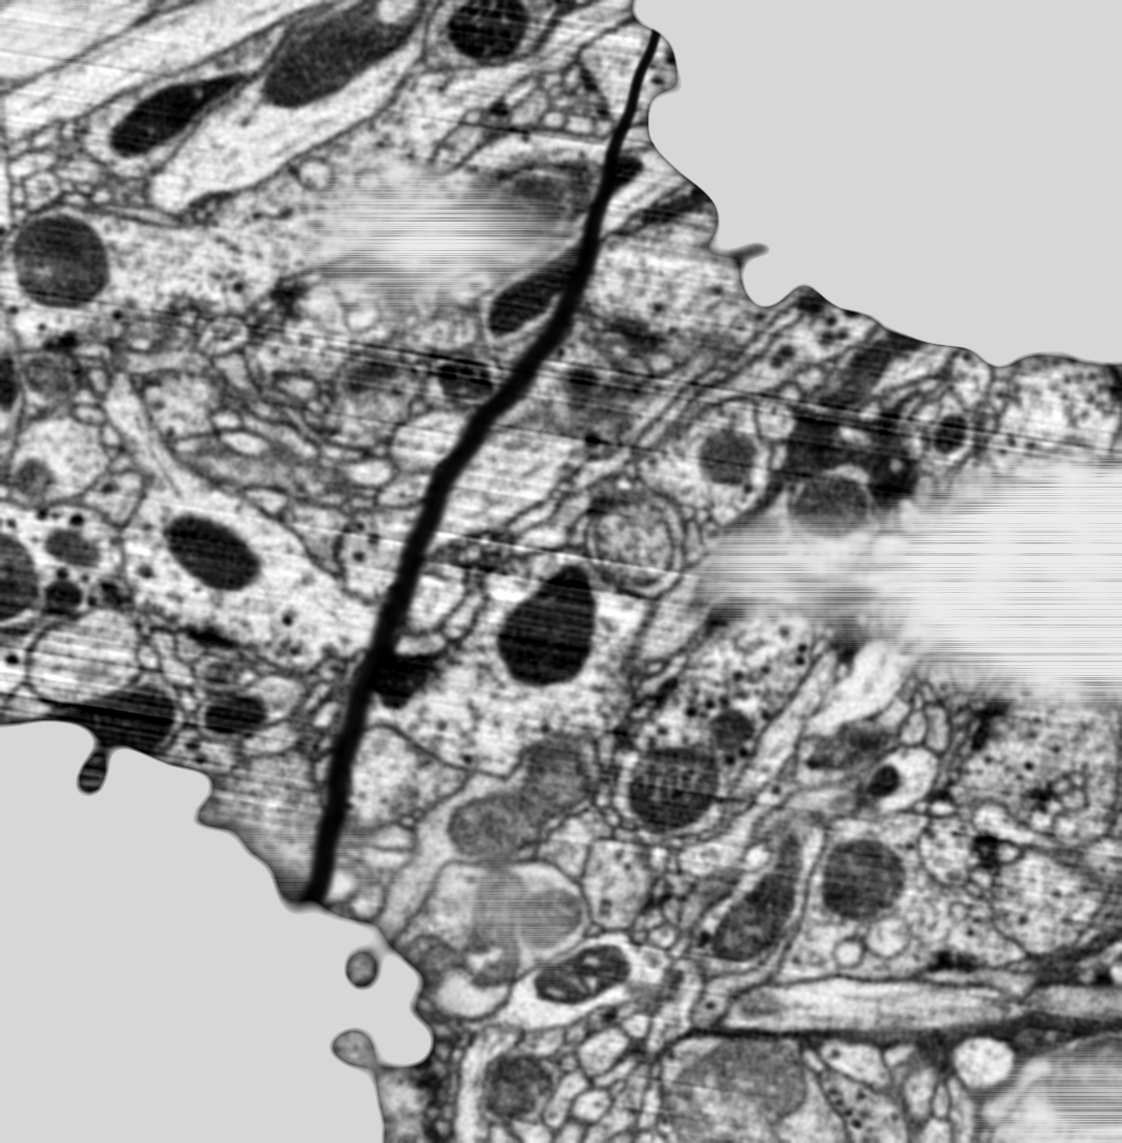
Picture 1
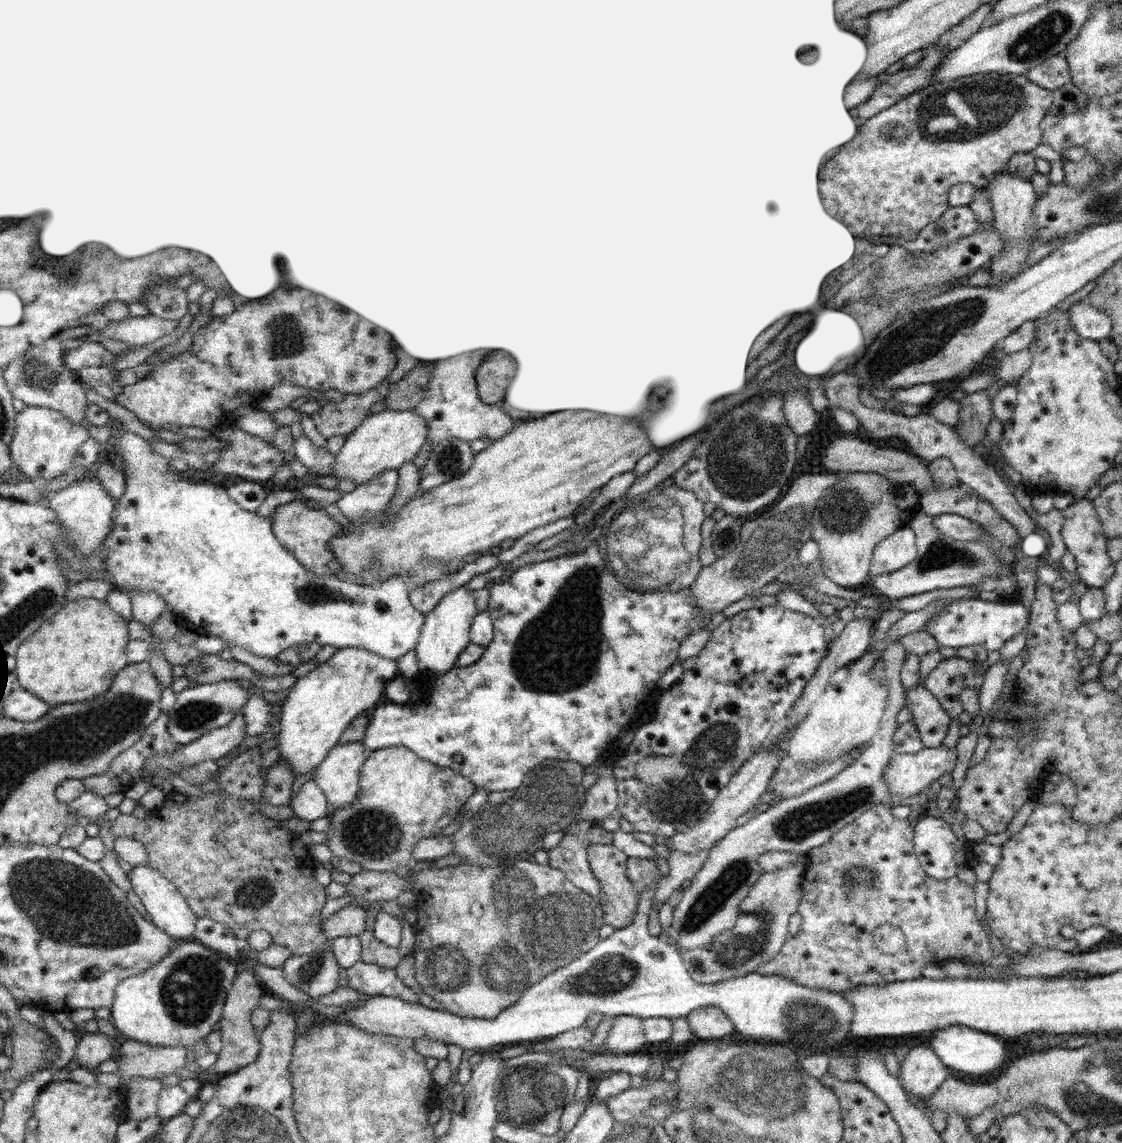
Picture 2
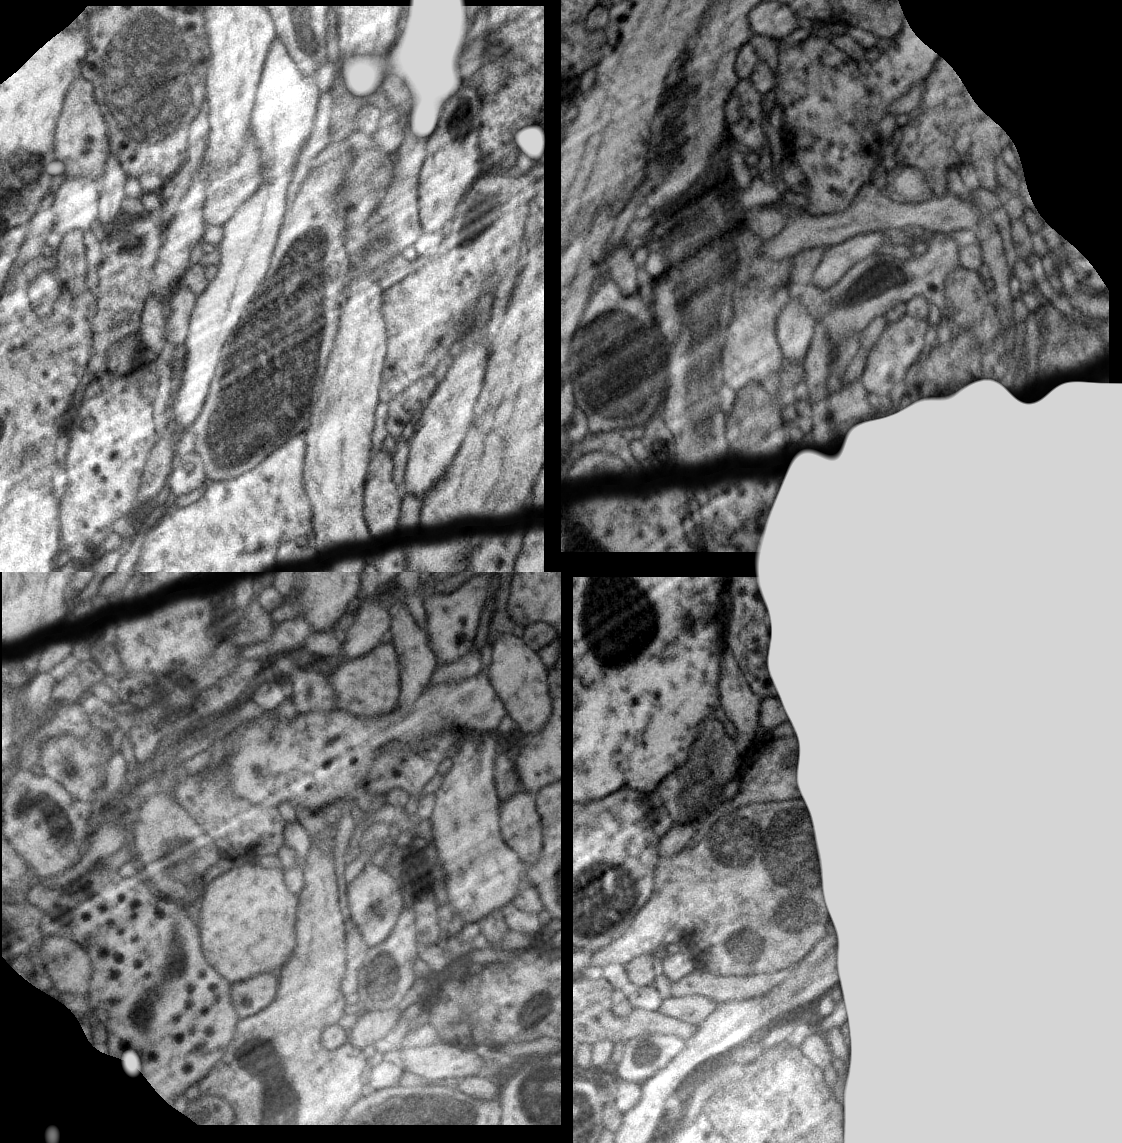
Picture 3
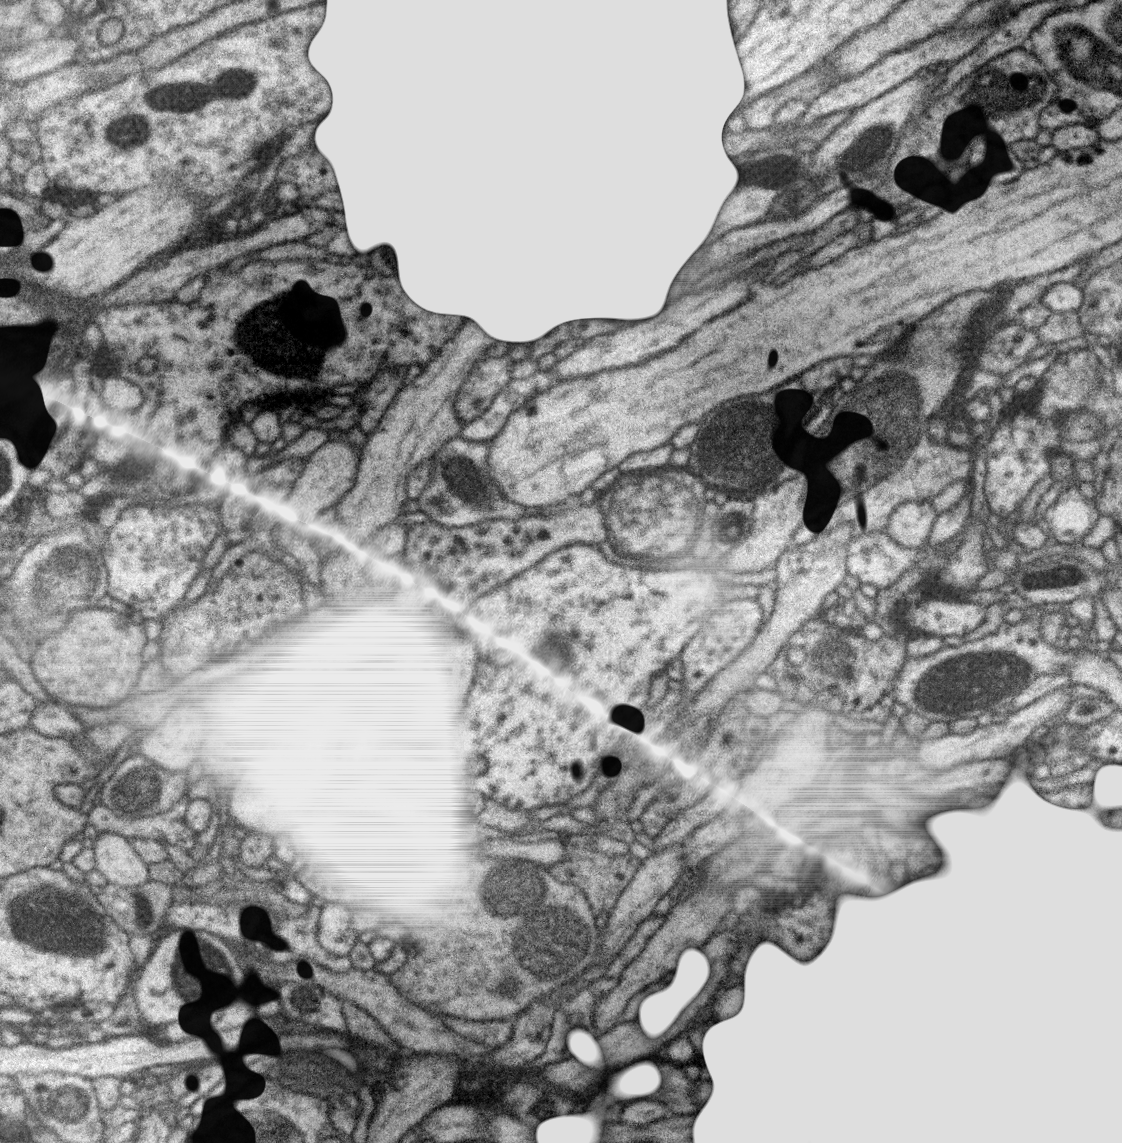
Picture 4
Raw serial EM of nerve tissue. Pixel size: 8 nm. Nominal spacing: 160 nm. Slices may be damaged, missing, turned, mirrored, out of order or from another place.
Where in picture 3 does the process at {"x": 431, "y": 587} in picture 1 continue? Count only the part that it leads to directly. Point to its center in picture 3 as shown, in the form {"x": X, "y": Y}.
{"x": 520, "y": 674}

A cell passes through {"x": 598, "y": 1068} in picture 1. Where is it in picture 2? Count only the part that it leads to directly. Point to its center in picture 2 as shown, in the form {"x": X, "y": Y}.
{"x": 627, "y": 1037}

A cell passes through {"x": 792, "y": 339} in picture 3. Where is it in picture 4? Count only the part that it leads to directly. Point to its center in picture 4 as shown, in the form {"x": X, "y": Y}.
{"x": 910, "y": 525}

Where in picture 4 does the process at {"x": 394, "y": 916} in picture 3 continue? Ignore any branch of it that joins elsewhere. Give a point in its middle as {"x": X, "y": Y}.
{"x": 175, "y": 745}

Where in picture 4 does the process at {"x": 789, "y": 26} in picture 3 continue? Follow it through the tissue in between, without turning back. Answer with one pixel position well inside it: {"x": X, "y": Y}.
{"x": 1061, "y": 298}

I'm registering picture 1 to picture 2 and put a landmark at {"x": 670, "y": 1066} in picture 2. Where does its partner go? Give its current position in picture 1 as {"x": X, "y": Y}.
{"x": 663, "y": 1063}

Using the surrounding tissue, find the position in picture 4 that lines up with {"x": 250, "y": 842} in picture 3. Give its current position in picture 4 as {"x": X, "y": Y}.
{"x": 138, "y": 601}

